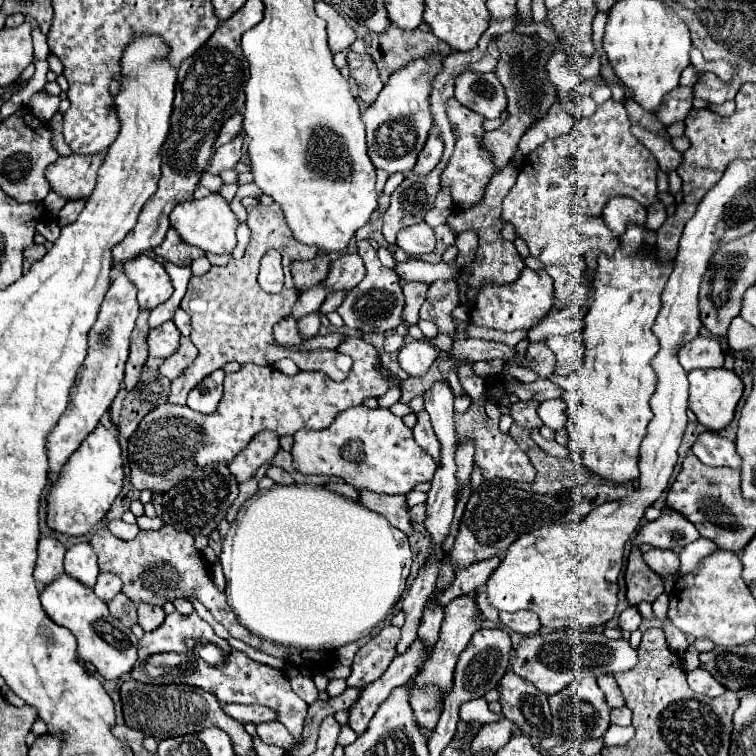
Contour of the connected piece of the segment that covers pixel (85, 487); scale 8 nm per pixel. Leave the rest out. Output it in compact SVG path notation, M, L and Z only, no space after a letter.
M99 423L89 437L79 445L79 449L67 459L57 481L51 485L47 495L47 523L53 531L65 535L85 535L93 525L97 525L117 495L123 489L123 459L119 445L119 429L115 423L105 427Z

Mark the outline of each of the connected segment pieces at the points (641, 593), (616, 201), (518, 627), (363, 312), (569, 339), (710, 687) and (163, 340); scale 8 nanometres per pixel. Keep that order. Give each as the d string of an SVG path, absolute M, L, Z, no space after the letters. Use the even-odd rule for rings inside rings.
M631 549L629 553L625 583L627 583L627 601L631 605L637 605L641 601L653 603L657 595L661 595L665 589L663 579L647 567L647 563L643 561L643 553L639 549Z
M611 197L603 207L603 219L615 237L625 233L627 223L643 225L647 219L647 211L641 203L631 197Z
M517 611L517 613L499 613L499 619L503 625L509 629L523 633L523 635L533 635L541 629L539 617L533 611Z
M361 241L357 245L359 245L357 253L363 257L367 273L365 273L365 279L347 293L347 297L341 303L341 307L337 309L337 313L341 315L341 319L345 321L345 325L349 329L357 329L357 331L363 331L363 333L391 331L397 325L401 325L401 311L403 311L403 305L405 305L405 297L401 293L399 277L393 269L387 269L387 267L381 265L377 251L367 241Z
M579 331L571 335L549 335L545 343L557 357L555 375L567 377L571 371L579 367L579 363L583 363L585 347L583 347L583 339Z
M695 669L687 675L687 683L695 693L703 693L707 697L717 697L725 693L725 687L717 683L705 669Z
M167 321L161 327L151 329L149 337L147 337L149 355L159 357L159 359L171 357L179 347L179 337L181 337L181 333L179 333L179 329L175 327L173 321Z

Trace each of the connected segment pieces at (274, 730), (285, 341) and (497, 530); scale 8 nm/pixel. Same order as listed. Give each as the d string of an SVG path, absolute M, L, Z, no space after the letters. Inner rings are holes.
M269 721L269 723L257 725L257 735L261 737L263 743L277 745L277 747L281 747L285 751L289 751L295 745L295 737L279 721Z
M293 317L281 319L281 321L273 327L273 335L275 335L277 343L281 343L281 345L301 345L301 343L307 341L307 339L299 333L297 319L293 319Z
M537 401L511 403L509 411L513 417L513 425L508 432L519 443L519 447L529 455L533 467L537 469L535 481L511 483L505 479L495 481L487 479L477 489L471 491L471 497L467 501L459 525L459 535L453 543L453 549L449 551L449 559L455 569L469 567L485 559L501 557L505 547L509 547L515 539L519 539L525 533L541 529L543 525L581 521L601 503L623 499L633 493L631 483L607 483L601 475L585 473L585 469L581 469L577 463L569 459L551 457L543 449L539 449L535 441L529 437L531 427L543 425L541 419L537 417L537 407L539 407Z

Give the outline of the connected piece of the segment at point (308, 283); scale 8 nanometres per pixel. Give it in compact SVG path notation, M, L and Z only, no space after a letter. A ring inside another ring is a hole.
M317 255L311 261L297 261L297 263L293 263L291 271L293 271L295 285L299 287L299 291L307 291L315 283L323 281L329 275L329 263L331 261L329 261L327 255Z

